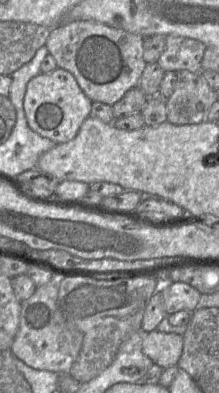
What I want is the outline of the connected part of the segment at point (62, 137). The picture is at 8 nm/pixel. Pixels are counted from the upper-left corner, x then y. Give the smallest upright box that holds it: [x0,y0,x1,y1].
[23,67,92,144]

